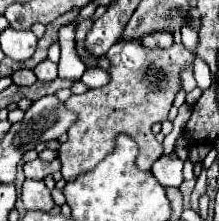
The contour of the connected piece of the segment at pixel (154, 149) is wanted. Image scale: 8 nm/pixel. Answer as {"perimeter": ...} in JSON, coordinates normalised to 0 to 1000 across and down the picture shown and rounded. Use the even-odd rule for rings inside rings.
{"perimeter":[[[626,176],[534,186],[461,258],[498,276],[498,376],[452,403],[406,403],[379,430],[324,430],[297,457],[297,484],[352,520],[352,548],[306,593],[315,629],[269,665],[279,783],[297,819],[324,819],[361,783],[425,765],[498,692],[498,674],[516,674],[516,629],[534,602],[589,602],[626,638],[635,765],[689,765],[689,747],[744,701],[744,656],[699,611],[689,575],[699,557],[763,538],[763,511],[790,484],[790,448],[826,403],[826,330],[890,276],[890,249],[836,195],[799,195],[772,222],[680,222],[653,213]],[[580,204],[616,204],[653,231],[635,285],[589,294],[562,276],[562,222]]]}

